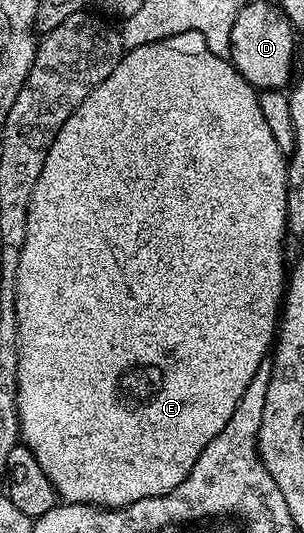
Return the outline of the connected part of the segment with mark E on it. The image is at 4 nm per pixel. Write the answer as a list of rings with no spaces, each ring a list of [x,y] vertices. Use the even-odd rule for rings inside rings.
[[[185,31],[179,35],[170,35],[160,41],[145,43],[139,47],[129,48],[123,54],[112,73],[100,85],[96,85],[86,97],[83,103],[76,108],[70,117],[64,121],[62,127],[55,135],[51,147],[44,157],[44,165],[40,170],[40,177],[32,189],[31,201],[27,211],[27,236],[24,247],[20,252],[20,265],[16,271],[16,321],[18,322],[18,380],[17,380],[17,404],[19,429],[21,442],[40,461],[40,469],[52,481],[57,498],[68,503],[84,503],[88,507],[99,509],[117,509],[130,507],[133,503],[170,495],[172,489],[176,489],[192,473],[192,465],[204,453],[208,441],[216,437],[228,425],[228,417],[236,413],[236,405],[240,405],[240,399],[244,397],[244,391],[248,389],[248,383],[256,377],[262,363],[267,362],[272,348],[276,343],[276,332],[280,326],[280,312],[284,306],[284,292],[288,286],[288,263],[286,267],[286,255],[282,252],[282,242],[288,236],[288,222],[286,220],[286,168],[287,156],[282,156],[278,148],[278,139],[262,112],[262,103],[258,100],[259,92],[242,76],[229,58],[212,53],[208,49],[206,39],[198,31]]]

